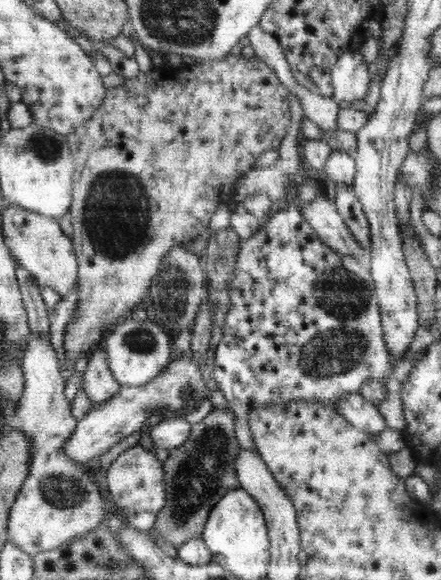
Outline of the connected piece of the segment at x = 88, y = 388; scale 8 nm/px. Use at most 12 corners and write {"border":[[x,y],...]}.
{"border":[[102,342],[89,352],[81,389],[94,407],[121,389]]}

